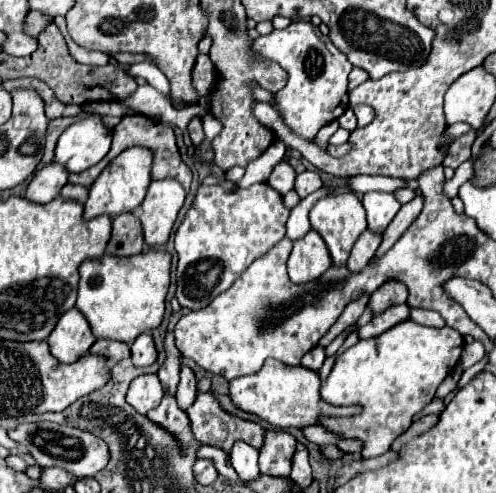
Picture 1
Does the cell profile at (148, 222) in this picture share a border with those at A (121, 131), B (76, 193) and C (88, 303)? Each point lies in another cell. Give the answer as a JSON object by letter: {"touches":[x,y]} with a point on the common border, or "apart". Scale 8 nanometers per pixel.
{"A":{"touches":[173,179]},"B":"apart","C":{"touches":[154,247]}}

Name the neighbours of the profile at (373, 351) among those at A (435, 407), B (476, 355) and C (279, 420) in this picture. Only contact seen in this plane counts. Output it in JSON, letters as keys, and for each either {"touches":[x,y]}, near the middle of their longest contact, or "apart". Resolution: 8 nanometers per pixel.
{"A":{"touches":[422,409]},"B":{"touches":[460,354]},"C":{"touches":[338,406]}}

